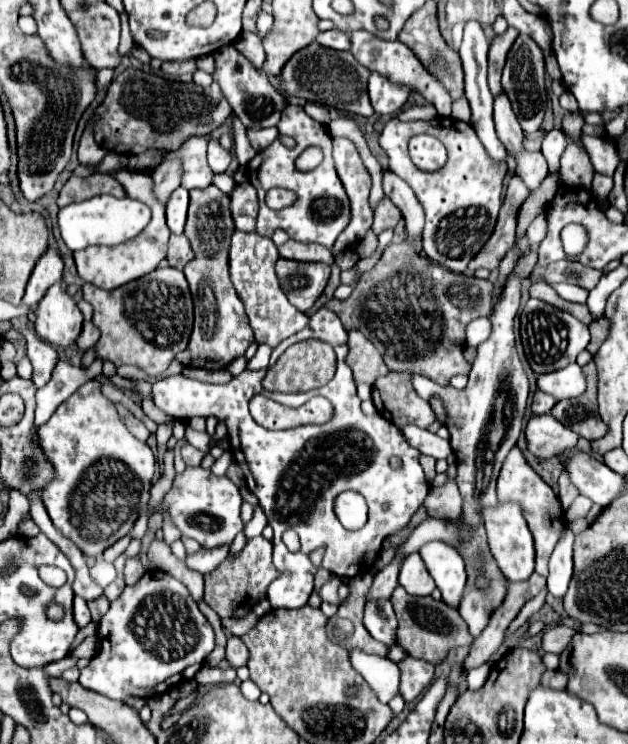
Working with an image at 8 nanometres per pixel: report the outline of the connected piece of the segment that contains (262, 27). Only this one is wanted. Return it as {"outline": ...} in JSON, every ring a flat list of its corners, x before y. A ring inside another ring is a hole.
{"outline":[[261,10,257,18,258,36,263,39,265,31,270,31,273,25,273,16]]}

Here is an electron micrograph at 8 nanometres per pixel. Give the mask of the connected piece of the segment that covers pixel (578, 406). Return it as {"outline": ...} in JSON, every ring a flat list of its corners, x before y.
{"outline":[[589,361,583,367,587,389,583,395,575,399,563,399,553,409,551,415,561,421,565,427,573,429,577,435,581,435,587,441,595,441,603,435,607,435,609,427,601,421,597,413,597,367,593,361]]}

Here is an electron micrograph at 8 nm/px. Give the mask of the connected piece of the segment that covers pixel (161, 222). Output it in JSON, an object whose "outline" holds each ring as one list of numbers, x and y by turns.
{"outline":[[113,171,113,175,117,177,117,181,121,181,121,185,125,187,127,195,143,201,151,211,153,211,153,219,151,223,131,241,117,245,117,247,89,247,89,249,81,249,77,253,73,253,75,263,77,263,77,273,83,281,93,283,95,287,101,289,117,289,133,279,139,279,147,273,151,273,153,269,157,269,157,265,165,259,167,255,167,241,169,241,169,229,165,225,165,207,163,203,155,197,153,193,153,179,149,175,139,175,139,173,131,173,131,171]]}

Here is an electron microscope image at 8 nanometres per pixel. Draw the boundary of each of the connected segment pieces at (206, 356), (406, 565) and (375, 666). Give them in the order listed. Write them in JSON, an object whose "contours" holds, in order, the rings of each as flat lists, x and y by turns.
{"contours":[[[209,185,207,189,193,189,189,191,189,197,191,201,185,235,191,241,195,259,185,267,185,277,193,293,195,325,189,345,177,355,177,361,181,361,185,367,217,371,225,369,233,359,245,355,255,337,253,329,249,329,249,319,245,317,241,299,229,281,229,237,235,229,233,217,229,213,229,197,215,185]],[[413,553,403,561,401,573,399,573,399,583,405,587,407,593,419,595,419,597,431,595,435,589,435,581,431,579,429,571,425,569,425,563,419,557,419,553]],[[361,649,349,651,349,661,355,671,359,671,365,681,371,685,371,689,377,693,377,697,383,703,389,703,393,697,399,695,399,667,391,659,367,655]]]}

